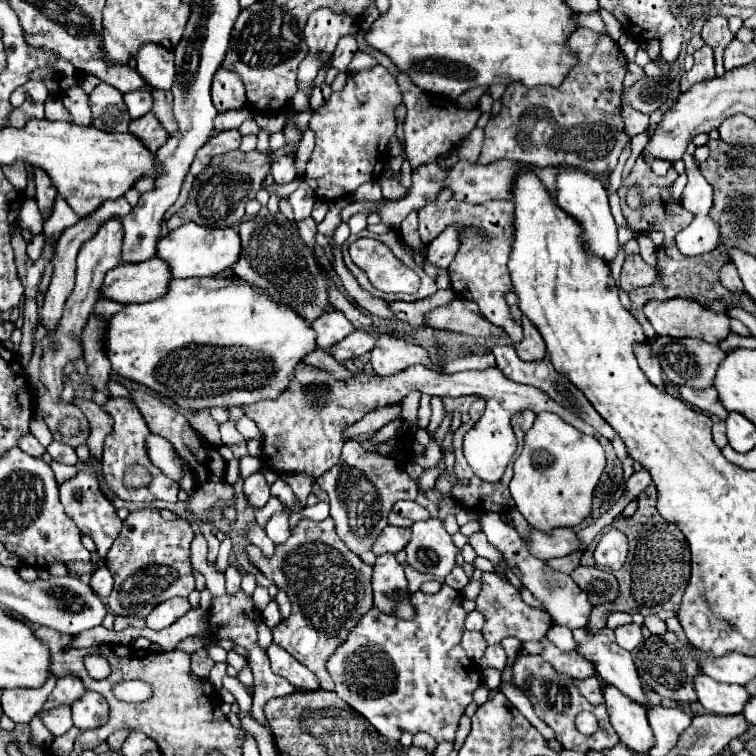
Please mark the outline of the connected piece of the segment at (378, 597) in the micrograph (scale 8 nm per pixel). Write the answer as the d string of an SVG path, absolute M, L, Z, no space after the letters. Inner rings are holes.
M392 553L380 555L376 559L374 577L374 607L380 613L390 613L398 619L414 619L414 605L410 605L408 581L402 565L394 559Z

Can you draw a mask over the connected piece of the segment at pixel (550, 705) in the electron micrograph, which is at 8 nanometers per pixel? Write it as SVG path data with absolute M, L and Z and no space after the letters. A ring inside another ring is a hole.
M520 651L516 663L514 663L514 683L516 685L524 685L524 681L532 677L532 687L528 687L528 695L530 695L530 701L534 705L534 711L536 715L548 723L548 727L552 727L552 731L556 733L556 739L562 743L564 749L572 749L572 751L580 751L580 753L586 753L586 751L602 751L602 749L608 749L608 747L614 747L620 739L618 735L614 733L614 727L610 725L610 719L608 719L608 713L606 713L606 705L602 703L602 699L598 699L598 703L592 703L592 697L602 697L602 691L600 691L600 683L596 677L588 677L588 679L582 679L582 681L576 681L568 675L562 675L562 673L556 673L550 663L542 661L542 657L538 655L528 655L526 651ZM580 711L590 711L594 713L598 719L600 719L600 725L598 725L598 731L594 735L582 735L576 725L574 725L574 719Z

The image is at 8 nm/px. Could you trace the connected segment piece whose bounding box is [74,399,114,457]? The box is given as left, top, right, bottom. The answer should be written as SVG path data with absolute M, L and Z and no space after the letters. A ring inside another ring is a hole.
M74 399L74 403L84 411L86 419L90 421L90 437L88 437L88 447L90 453L94 457L98 457L98 451L104 445L104 437L108 433L112 433L114 429L114 419L102 409L98 407L94 401L86 401L86 399Z

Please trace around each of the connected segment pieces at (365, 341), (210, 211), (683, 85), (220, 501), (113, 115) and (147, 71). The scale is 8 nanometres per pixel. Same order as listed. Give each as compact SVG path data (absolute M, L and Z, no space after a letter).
M374 327L370 331L358 331L354 329L348 337L344 337L338 345L330 347L330 353L334 353L336 359L344 361L344 359L354 359L354 357L360 357L364 353L370 353L372 347L376 345L378 337L382 335L388 335L388 337L394 337L398 339L396 333L392 331L384 331L384 327Z
M236 149L214 157L210 165L196 177L186 205L166 221L168 231L174 231L176 227L188 221L214 229L234 227L234 223L240 223L244 217L244 209L234 209L234 207L244 205L250 199L256 199L256 193L260 191L266 173L268 173L266 153L258 153L258 151L242 153L240 149Z
M704 45L702 49L698 49L694 53L694 67L682 75L680 79L680 89L688 91L692 85L706 81L706 79L714 79L714 49Z
M144 389L130 391L130 393L132 393L132 399L138 405L140 413L144 415L150 431L156 433L156 435L166 437L176 447L176 451L190 463L190 467L192 467L192 471L196 475L196 491L194 491L194 497L188 499L188 509L198 519L208 519L204 513L210 507L214 507L214 505L220 505L220 507L230 505L230 499L234 497L234 491L232 491L232 485L222 483L224 481L224 465L226 465L224 459L216 451L212 451L212 447L208 447L208 443L202 439L202 435L190 427L190 423L186 421L186 417L182 413L178 413L172 407L164 405L160 399L156 399L154 395L150 395Z
M100 81L94 87L94 91L88 95L88 101L94 117L92 125L96 129L108 133L122 133L128 129L130 115L124 107L124 99L118 89Z
M146 43L136 53L136 69L154 89L170 89L174 83L174 53L162 45Z

